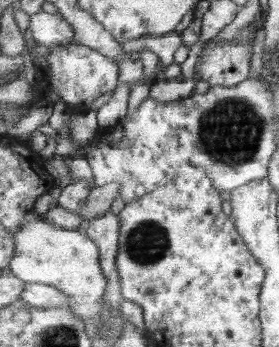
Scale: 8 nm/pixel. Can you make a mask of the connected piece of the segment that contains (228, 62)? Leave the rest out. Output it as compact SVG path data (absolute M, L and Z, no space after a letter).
M256 22L245 25L231 43L215 49L203 45L195 65L203 81L211 86L232 87L249 78Z

